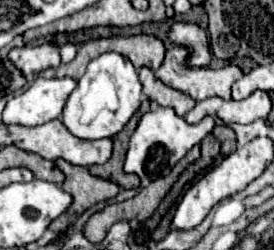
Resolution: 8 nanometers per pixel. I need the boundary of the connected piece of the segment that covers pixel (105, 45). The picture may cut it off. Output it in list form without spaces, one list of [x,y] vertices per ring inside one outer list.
[[[140,34],[140,36],[128,36],[128,38],[122,38],[122,36],[100,38],[100,40],[90,40],[82,44],[76,58],[70,64],[60,64],[56,68],[56,76],[58,78],[68,76],[78,80],[84,74],[88,62],[104,52],[118,52],[130,58],[134,68],[146,66],[150,70],[156,70],[164,60],[164,44],[154,36]]]

